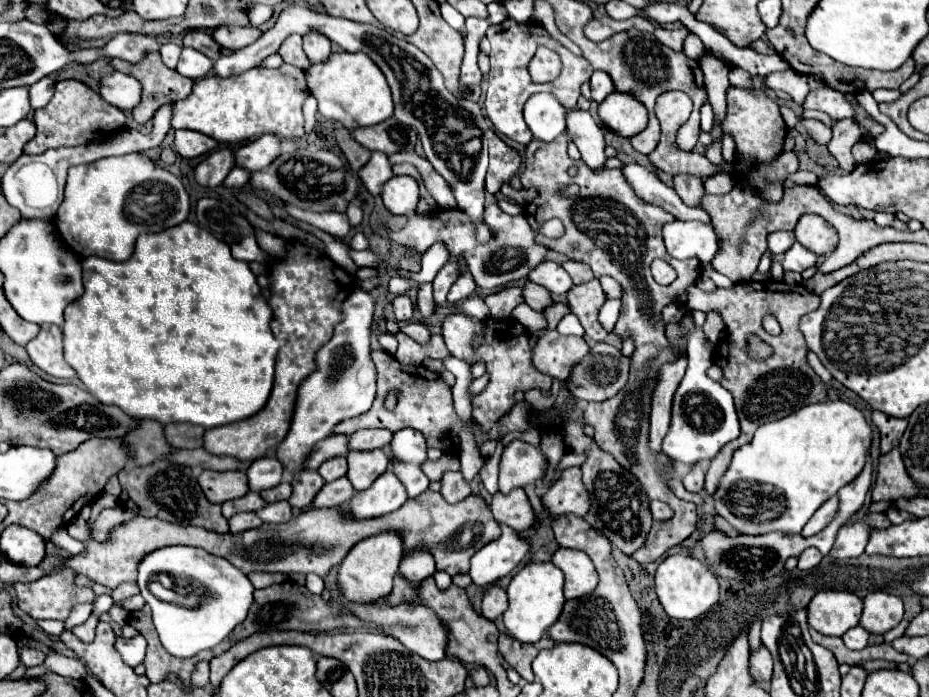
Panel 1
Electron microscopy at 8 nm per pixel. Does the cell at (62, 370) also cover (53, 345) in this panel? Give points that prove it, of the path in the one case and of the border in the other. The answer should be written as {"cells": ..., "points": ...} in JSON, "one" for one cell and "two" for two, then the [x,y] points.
{"cells":"one","points":[[55,358]]}

